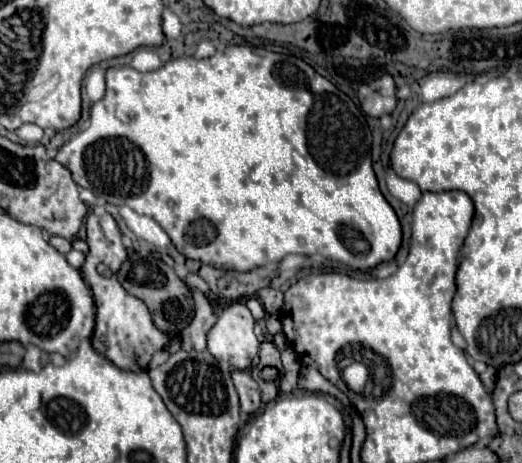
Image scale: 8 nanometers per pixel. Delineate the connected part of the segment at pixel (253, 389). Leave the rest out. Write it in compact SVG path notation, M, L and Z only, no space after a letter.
M233 370L231 378L233 378L235 390L237 390L239 400L241 400L241 410L247 414L255 412L261 406L261 390L259 390L257 382L251 378L249 372L243 372L243 370L241 372Z

